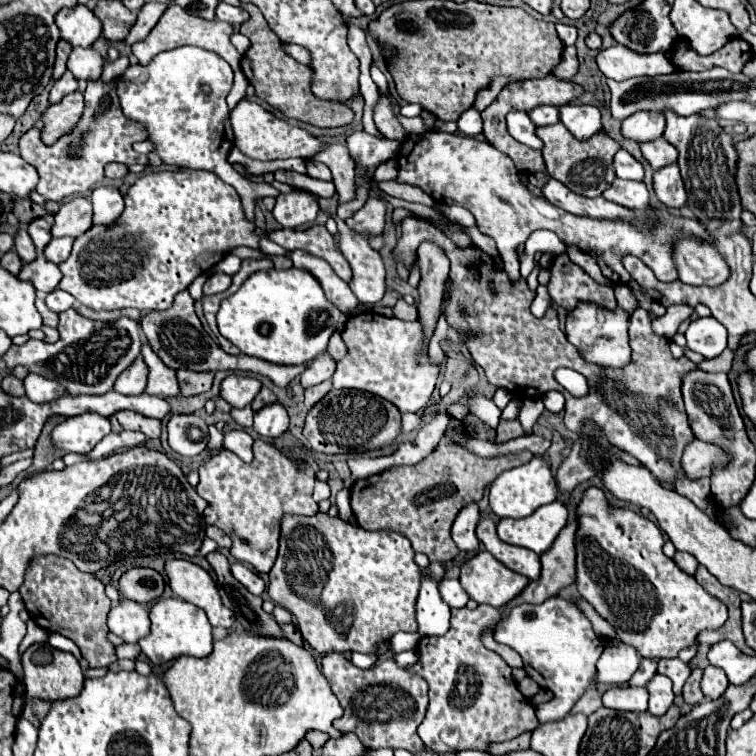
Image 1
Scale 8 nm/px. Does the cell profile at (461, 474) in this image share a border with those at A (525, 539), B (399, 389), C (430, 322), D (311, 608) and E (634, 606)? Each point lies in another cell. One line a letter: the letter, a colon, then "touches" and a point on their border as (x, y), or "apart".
A: apart
B: apart
C: apart
D: touches (390, 529)
E: apart

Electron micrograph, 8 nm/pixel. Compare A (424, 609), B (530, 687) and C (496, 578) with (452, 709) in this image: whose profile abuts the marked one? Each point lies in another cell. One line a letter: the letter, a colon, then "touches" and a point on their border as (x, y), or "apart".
A: touches (446, 630)
B: touches (520, 692)
C: touches (490, 605)

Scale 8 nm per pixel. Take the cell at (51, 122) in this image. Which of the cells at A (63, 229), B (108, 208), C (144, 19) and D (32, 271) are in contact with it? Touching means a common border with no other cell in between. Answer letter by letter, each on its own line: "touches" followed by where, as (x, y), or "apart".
A: apart
B: apart
C: apart
D: apart

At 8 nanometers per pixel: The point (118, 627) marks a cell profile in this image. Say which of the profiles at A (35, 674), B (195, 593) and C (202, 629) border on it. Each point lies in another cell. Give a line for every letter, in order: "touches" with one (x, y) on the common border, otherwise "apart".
A: apart
B: apart
C: touches (149, 627)

